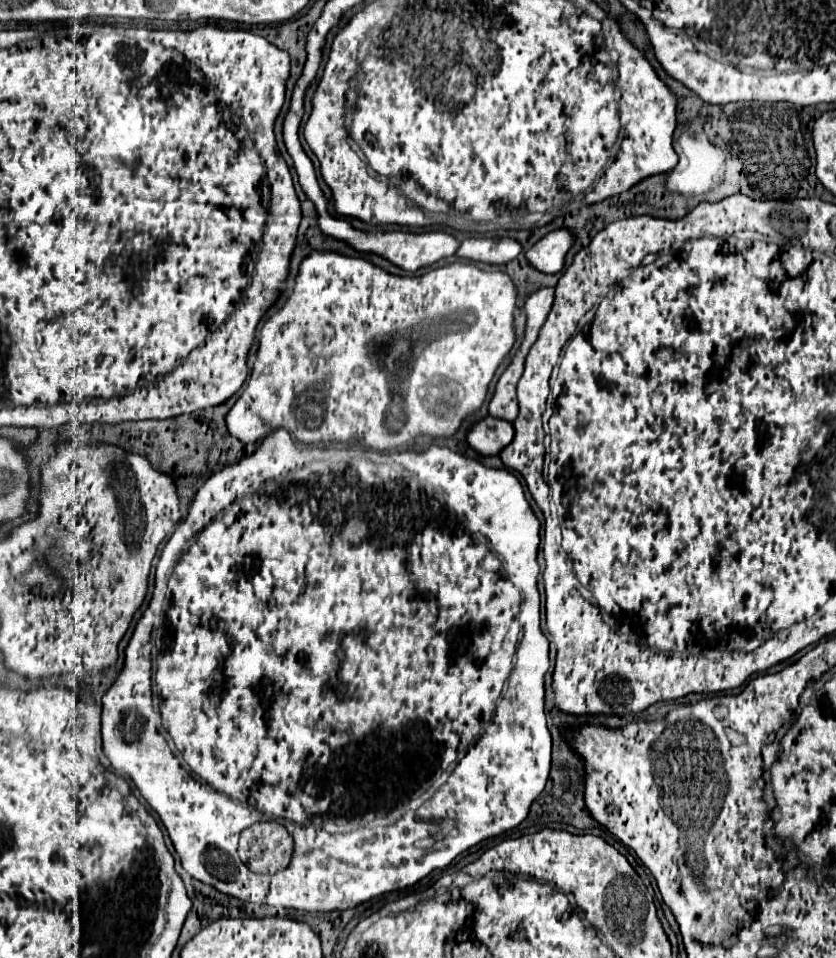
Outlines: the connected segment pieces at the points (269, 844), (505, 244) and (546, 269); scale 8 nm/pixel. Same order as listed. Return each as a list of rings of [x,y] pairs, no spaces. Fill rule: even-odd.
[[[281,429],[281,431],[273,431],[273,435],[267,435],[267,437],[265,437],[265,441],[263,441],[263,443],[261,443],[261,447],[259,447],[259,449],[257,449],[257,451],[255,451],[255,453],[253,453],[253,455],[249,455],[249,457],[243,457],[243,459],[241,459],[241,461],[239,461],[239,463],[235,463],[235,465],[229,465],[229,467],[225,467],[225,469],[221,469],[221,471],[217,471],[217,473],[213,473],[213,475],[211,475],[211,477],[209,477],[209,479],[207,479],[207,481],[205,481],[205,483],[203,483],[203,485],[201,485],[201,487],[199,487],[199,489],[197,489],[197,493],[195,493],[195,495],[193,495],[193,501],[191,501],[191,503],[189,503],[189,509],[187,509],[187,515],[185,515],[185,519],[183,519],[183,520],[182,520],[182,521],[181,521],[181,523],[179,523],[179,524],[178,524],[178,526],[177,526],[177,528],[176,528],[176,530],[175,530],[175,532],[174,532],[174,534],[173,534],[173,535],[172,535],[172,536],[171,536],[171,538],[170,538],[170,539],[169,539],[169,540],[168,540],[168,541],[167,541],[167,545],[165,545],[165,547],[164,547],[164,549],[163,549],[163,553],[161,553],[161,557],[159,557],[159,563],[157,563],[157,573],[155,573],[155,591],[153,591],[153,597],[151,597],[151,601],[149,601],[149,605],[147,605],[147,609],[145,609],[145,611],[143,611],[143,615],[141,615],[141,617],[139,617],[139,621],[137,621],[137,625],[135,625],[135,631],[133,631],[133,635],[131,635],[131,639],[129,639],[129,643],[127,643],[127,647],[125,647],[125,661],[123,661],[123,669],[121,669],[121,673],[119,673],[119,675],[117,675],[117,677],[115,677],[115,681],[113,681],[113,685],[111,685],[111,687],[109,687],[109,689],[107,689],[107,693],[105,693],[105,695],[103,695],[103,699],[101,699],[101,701],[103,701],[103,713],[101,713],[101,739],[103,739],[103,753],[105,753],[105,757],[107,757],[107,759],[109,759],[109,763],[111,763],[111,767],[113,767],[113,769],[115,769],[115,771],[117,771],[117,773],[121,773],[121,775],[127,775],[127,777],[129,777],[129,779],[131,779],[131,781],[133,781],[133,783],[135,783],[135,787],[137,787],[137,789],[139,789],[139,793],[141,793],[141,795],[143,795],[143,799],[145,799],[145,801],[147,801],[147,803],[149,803],[149,805],[151,805],[151,809],[153,809],[153,811],[155,811],[155,813],[157,813],[157,815],[158,815],[158,816],[159,816],[159,818],[160,818],[160,820],[161,820],[161,821],[163,821],[163,823],[165,823],[165,829],[167,829],[167,833],[169,833],[169,837],[171,837],[171,841],[175,841],[175,845],[173,845],[173,847],[175,847],[175,851],[177,851],[177,853],[179,853],[179,859],[181,859],[181,865],[183,865],[183,869],[185,869],[185,871],[187,871],[187,873],[189,873],[189,875],[191,875],[191,877],[195,877],[195,879],[197,879],[197,881],[201,881],[201,883],[207,883],[207,885],[211,885],[211,887],[215,887],[215,889],[217,889],[217,891],[221,891],[221,893],[225,893],[225,895],[233,895],[233,897],[237,897],[237,899],[241,899],[241,901],[249,901],[249,903],[265,903],[265,905],[273,905],[273,907],[285,907],[285,909],[301,909],[301,911],[343,911],[343,909],[351,909],[351,907],[357,907],[357,905],[359,905],[359,903],[365,903],[365,901],[369,901],[369,899],[373,899],[373,897],[379,897],[379,895],[383,895],[383,893],[389,893],[389,891],[399,891],[399,889],[405,889],[405,887],[411,887],[411,885],[415,885],[415,883],[417,883],[417,881],[421,881],[421,879],[423,879],[423,877],[427,877],[427,875],[429,875],[429,873],[431,873],[431,871],[435,871],[435,869],[443,869],[443,867],[447,867],[447,865],[449,865],[449,863],[451,863],[451,861],[453,861],[453,859],[455,859],[455,857],[457,857],[457,855],[459,855],[459,853],[463,853],[463,851],[467,851],[467,849],[469,849],[469,847],[473,847],[473,845],[477,845],[477,843],[481,843],[481,841],[483,841],[483,839],[489,839],[489,837],[495,837],[495,835],[501,835],[501,833],[505,833],[505,831],[509,831],[509,829],[513,829],[513,827],[517,827],[517,825],[519,825],[519,823],[521,823],[521,821],[523,821],[523,819],[525,819],[525,817],[527,817],[527,813],[529,813],[529,807],[531,807],[531,803],[533,803],[533,799],[535,799],[535,797],[537,797],[537,795],[539,795],[539,793],[541,793],[541,791],[543,791],[543,787],[545,787],[545,783],[547,783],[547,777],[549,777],[549,769],[551,769],[551,735],[549,735],[549,729],[547,729],[547,723],[545,723],[545,713],[543,713],[543,703],[545,703],[545,685],[543,685],[543,681],[545,681],[545,673],[547,673],[547,669],[549,669],[549,641],[547,641],[547,637],[545,637],[545,635],[543,635],[543,633],[541,633],[541,627],[539,627],[539,591],[537,591],[537,577],[539,577],[539,563],[537,563],[537,549],[539,549],[539,521],[537,521],[537,517],[535,517],[535,513],[533,513],[533,511],[531,511],[531,507],[529,507],[529,503],[527,503],[527,499],[525,499],[525,493],[523,493],[523,487],[521,487],[521,483],[519,483],[519,481],[517,481],[517,477],[515,477],[515,475],[511,475],[511,473],[509,473],[509,471],[505,471],[505,469],[489,469],[489,467],[485,467],[485,465],[481,465],[481,463],[479,463],[479,461],[475,461],[475,459],[467,459],[467,457],[463,457],[463,455],[459,455],[459,453],[455,453],[455,451],[451,451],[451,449],[447,449],[447,447],[439,447],[439,445],[435,445],[435,443],[431,443],[431,445],[429,445],[429,447],[425,447],[425,449],[421,449],[421,451],[417,451],[417,449],[407,449],[407,451],[395,451],[395,453],[379,453],[379,451],[371,451],[371,449],[367,449],[367,451],[339,451],[339,449],[319,449],[319,447],[305,447],[305,451],[304,451],[304,450],[303,450],[303,449],[302,449],[302,448],[300,448],[300,447],[297,447],[297,445],[295,445],[295,443],[293,443],[293,441],[291,441],[291,435],[289,435],[289,433],[287,433],[287,431],[283,431],[283,429]],[[317,463],[333,463],[333,467],[317,467]],[[167,587],[169,587],[169,607],[167,607],[167,611],[165,611],[165,617],[163,617],[163,614],[164,614],[164,612],[163,612],[163,601],[165,601],[165,591],[167,591]],[[154,645],[155,645],[155,649],[157,649],[157,655],[154,655],[154,654],[153,654],[153,653],[154,653],[154,652],[153,652],[153,651],[152,651],[152,650],[153,650],[153,648],[154,648]],[[505,673],[509,673],[509,689],[507,689],[507,693],[503,693],[503,697],[501,697],[501,703],[499,703],[499,705],[501,705],[501,707],[499,707],[499,709],[497,709],[497,715],[495,715],[495,719],[493,719],[493,711],[495,711],[495,701],[497,701],[497,699],[499,699],[499,695],[501,695],[501,689],[503,689],[503,683],[505,683]],[[161,721],[163,721],[163,727],[165,727],[165,731],[167,731],[167,733],[169,733],[169,737],[171,737],[171,741],[173,741],[173,743],[175,743],[175,749],[177,749],[177,751],[179,751],[179,757],[181,757],[181,761],[183,761],[183,767],[185,767],[185,769],[187,769],[187,771],[197,771],[197,777],[199,777],[199,779],[205,779],[205,781],[201,781],[201,783],[197,783],[197,781],[195,781],[195,779],[193,779],[193,775],[191,775],[191,773],[187,773],[187,771],[185,771],[185,769],[183,769],[183,767],[181,767],[181,765],[179,765],[179,759],[177,759],[177,757],[175,757],[175,755],[173,755],[173,753],[171,753],[171,747],[169,747],[169,745],[167,745],[167,739],[165,739],[165,735],[163,735],[163,733],[161,733]],[[389,759],[451,759],[451,763],[449,763],[449,765],[453,765],[453,763],[455,763],[455,761],[459,761],[459,763],[457,763],[457,765],[455,765],[455,769],[453,769],[453,771],[451,771],[451,772],[446,772],[446,771],[435,771],[435,767],[433,767],[433,769],[431,769],[431,763],[435,763],[435,761],[389,761]],[[339,783],[341,783],[341,785],[343,785],[343,783],[347,783],[347,785],[351,785],[351,783],[355,783],[355,787],[353,787],[353,789],[351,789],[351,787],[339,787],[339,789],[337,789],[337,785],[339,785]],[[329,787],[335,787],[335,793],[329,793]],[[381,807],[393,807],[393,808],[392,808],[392,809],[391,809],[391,810],[390,810],[390,811],[388,811],[388,812],[387,812],[387,813],[386,813],[386,814],[385,814],[385,815],[382,815],[382,813],[381,813],[381,812],[380,812],[380,811],[378,811],[378,810],[377,810],[377,809],[381,809]],[[315,811],[321,811],[321,813],[319,813],[319,815],[317,815],[317,819],[319,819],[319,817],[321,817],[321,823],[323,823],[323,825],[317,825],[317,823],[315,823]]]
[[[507,237],[501,243],[493,243],[493,239],[465,239],[459,245],[455,257],[479,261],[487,265],[503,265],[515,259],[519,253],[521,253],[521,245]]]
[[[559,229],[539,239],[525,253],[525,259],[533,269],[541,273],[547,273],[547,275],[559,273],[563,269],[565,255],[573,243],[575,243],[575,237],[567,229]]]

